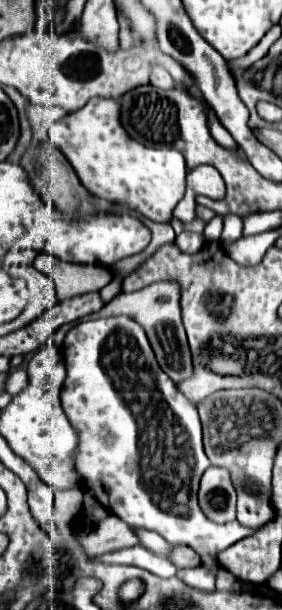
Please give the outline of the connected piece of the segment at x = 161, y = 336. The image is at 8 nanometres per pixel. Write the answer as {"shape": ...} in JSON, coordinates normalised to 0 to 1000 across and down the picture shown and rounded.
{"shape":[[[582,457],[582,461],[553,461],[525,470],[511,470],[504,477],[475,477],[475,480],[426,480],[411,484],[390,497],[376,497],[340,520],[397,520],[397,516],[461,516],[475,526],[489,526],[525,556],[532,566],[553,579],[553,589],[574,602],[574,608],[610,621],[610,625],[645,625],[660,618],[674,618],[681,611],[681,595],[674,595],[674,572],[667,572],[667,559],[660,559],[660,543],[645,533],[645,520],[638,520],[645,507],[638,507],[638,464],[617,457]]]}

